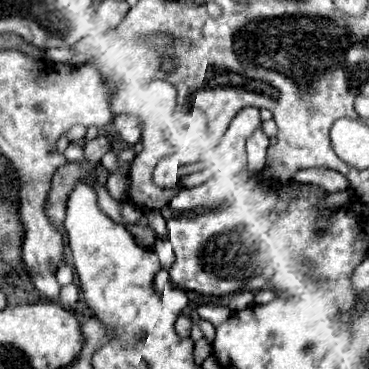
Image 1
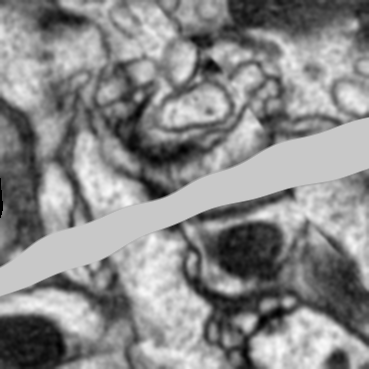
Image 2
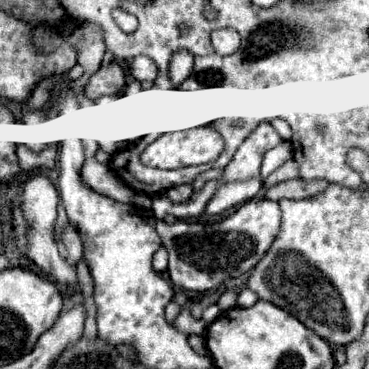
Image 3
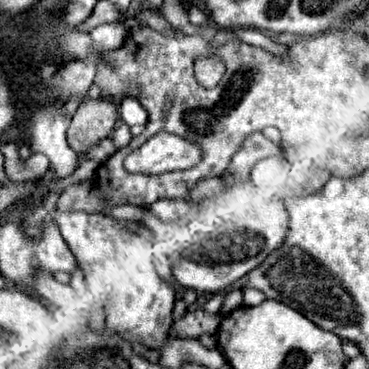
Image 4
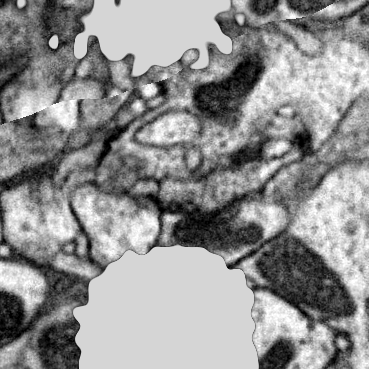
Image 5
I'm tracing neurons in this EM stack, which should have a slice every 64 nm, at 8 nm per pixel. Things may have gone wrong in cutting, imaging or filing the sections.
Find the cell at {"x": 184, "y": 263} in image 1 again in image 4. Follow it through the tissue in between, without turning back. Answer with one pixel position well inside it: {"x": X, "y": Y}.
{"x": 204, "y": 260}

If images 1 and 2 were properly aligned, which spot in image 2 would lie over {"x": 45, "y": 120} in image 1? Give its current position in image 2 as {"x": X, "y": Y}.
{"x": 55, "y": 71}

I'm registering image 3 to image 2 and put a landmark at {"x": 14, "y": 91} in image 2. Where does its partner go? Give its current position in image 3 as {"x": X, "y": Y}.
{"x": 6, "y": 81}

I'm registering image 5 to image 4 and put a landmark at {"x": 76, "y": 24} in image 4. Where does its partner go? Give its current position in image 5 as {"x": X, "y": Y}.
{"x": 65, "y": 7}

